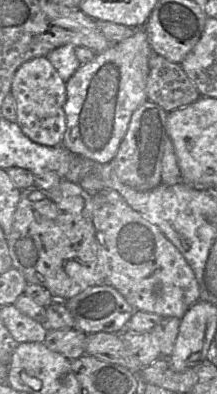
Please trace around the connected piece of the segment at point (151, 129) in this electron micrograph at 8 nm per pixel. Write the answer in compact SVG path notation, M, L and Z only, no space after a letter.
M147 100L132 114L127 132L114 159L110 162L116 178L138 191L149 191L162 183L162 156L167 134L168 113Z

